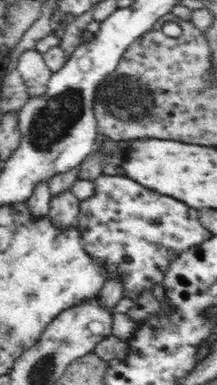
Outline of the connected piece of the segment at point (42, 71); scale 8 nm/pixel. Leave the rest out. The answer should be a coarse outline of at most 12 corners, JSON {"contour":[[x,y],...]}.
{"contour":[[36,49],[18,59],[16,69],[28,97],[45,94],[53,74]]}

